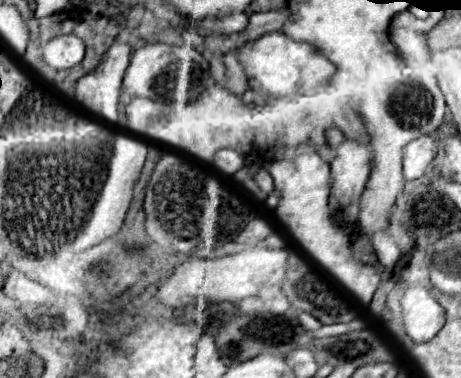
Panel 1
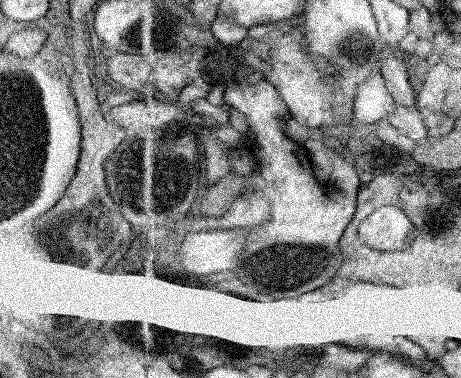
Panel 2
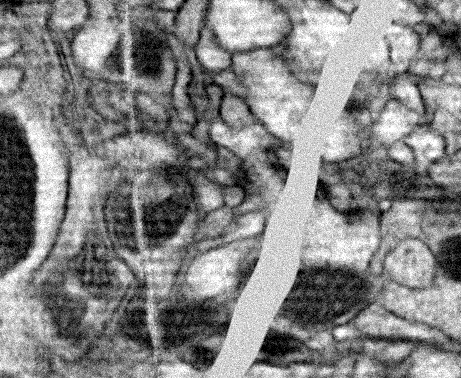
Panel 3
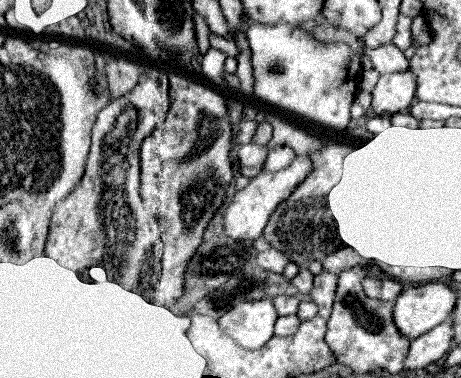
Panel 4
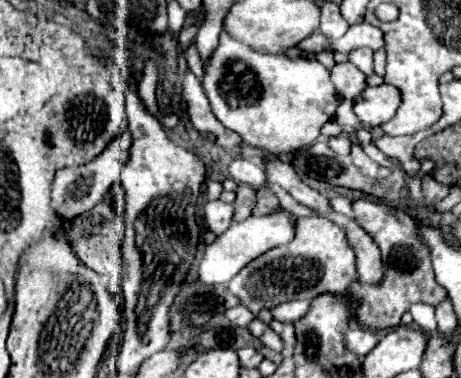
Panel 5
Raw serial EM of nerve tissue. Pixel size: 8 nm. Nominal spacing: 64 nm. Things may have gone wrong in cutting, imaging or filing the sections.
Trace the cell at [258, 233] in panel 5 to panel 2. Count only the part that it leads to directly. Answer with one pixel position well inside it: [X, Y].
[203, 255]

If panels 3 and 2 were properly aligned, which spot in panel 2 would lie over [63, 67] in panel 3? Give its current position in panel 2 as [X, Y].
[86, 36]

